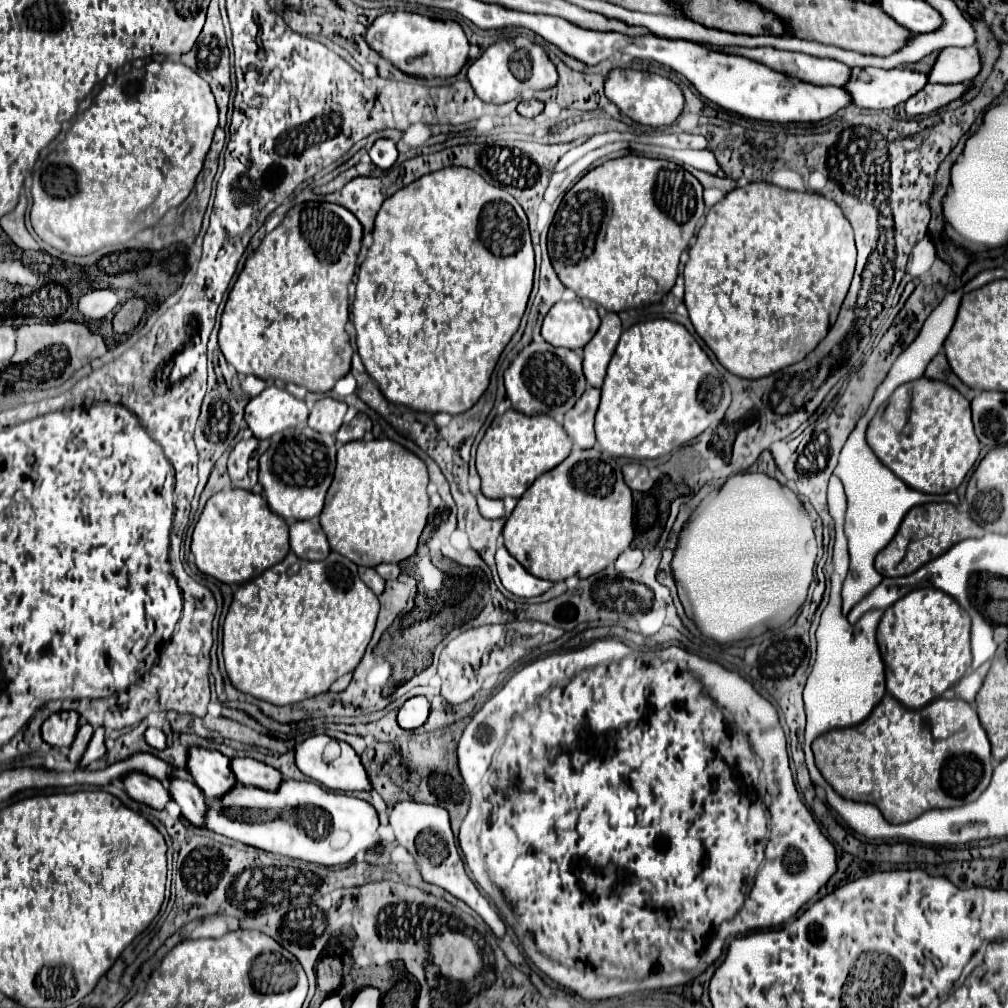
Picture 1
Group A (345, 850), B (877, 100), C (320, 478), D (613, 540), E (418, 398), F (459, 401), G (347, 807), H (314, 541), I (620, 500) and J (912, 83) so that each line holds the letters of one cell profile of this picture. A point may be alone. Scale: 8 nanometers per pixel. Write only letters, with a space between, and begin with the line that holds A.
A G
B J
C
D I
E F
H

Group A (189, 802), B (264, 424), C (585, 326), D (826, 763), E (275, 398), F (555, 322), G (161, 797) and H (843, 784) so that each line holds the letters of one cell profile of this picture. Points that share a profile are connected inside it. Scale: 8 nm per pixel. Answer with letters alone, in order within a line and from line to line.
A
B E
C F
D H
G

